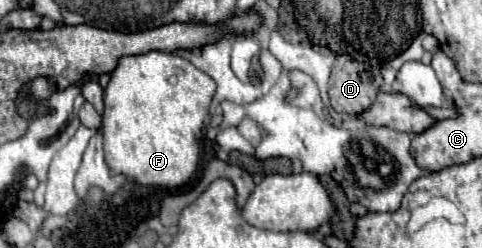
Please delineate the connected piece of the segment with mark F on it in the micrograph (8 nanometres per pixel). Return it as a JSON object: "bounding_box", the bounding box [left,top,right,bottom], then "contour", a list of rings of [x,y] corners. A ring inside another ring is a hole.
{"bounding_box":[104,35,266,189],"contour":[[[224,35],[206,43],[202,55],[192,55],[190,51],[178,53],[182,57],[162,51],[122,57],[104,91],[106,165],[112,175],[122,173],[132,185],[162,189],[186,185],[198,167],[202,127],[212,97],[216,103],[252,103],[266,93],[262,85],[242,83],[234,75],[230,69],[230,41]]]}

